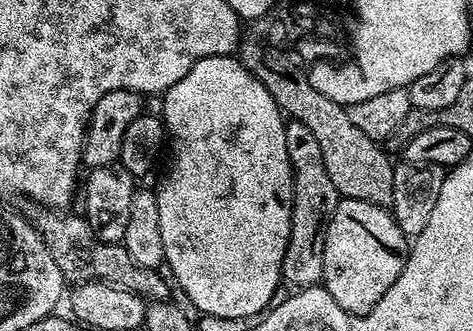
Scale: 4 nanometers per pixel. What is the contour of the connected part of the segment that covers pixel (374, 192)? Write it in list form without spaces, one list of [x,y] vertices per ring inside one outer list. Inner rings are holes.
[[[260,16],[258,20],[248,23],[242,29],[237,49],[237,59],[247,67],[249,74],[253,74],[253,78],[257,78],[257,82],[261,82],[261,86],[265,86],[265,90],[269,90],[269,94],[273,94],[280,112],[286,114],[292,120],[304,123],[309,128],[310,133],[317,138],[329,179],[336,186],[340,197],[349,200],[364,200],[384,206],[390,205],[393,198],[393,174],[395,173],[393,160],[390,160],[379,149],[382,147],[376,140],[369,138],[369,134],[364,134],[350,120],[344,105],[333,102],[333,98],[325,98],[325,94],[319,93],[318,90],[313,90],[313,86],[307,80],[306,71],[289,55],[288,49],[285,47],[286,44],[287,29],[270,20],[268,16]]]

